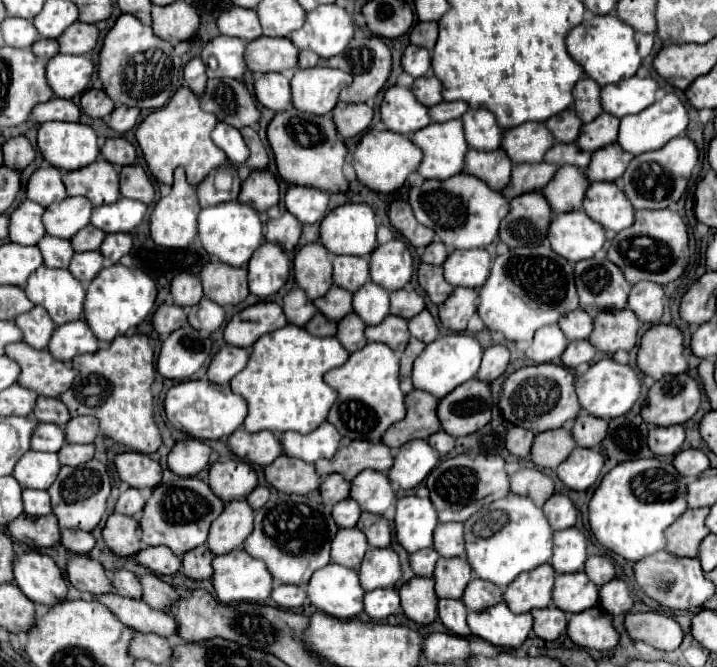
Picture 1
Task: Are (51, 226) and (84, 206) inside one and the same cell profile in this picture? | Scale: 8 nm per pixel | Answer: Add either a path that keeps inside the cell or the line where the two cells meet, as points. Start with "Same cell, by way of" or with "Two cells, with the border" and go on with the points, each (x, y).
Same cell, by way of (53, 226), (81, 216)

